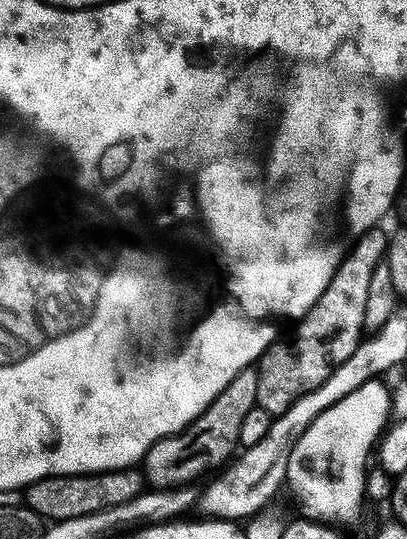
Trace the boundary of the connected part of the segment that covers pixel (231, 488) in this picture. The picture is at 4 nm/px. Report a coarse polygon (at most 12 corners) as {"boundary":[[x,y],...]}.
{"boundary":[[359,346],[323,386],[274,416],[267,438],[214,475],[199,508],[241,522],[286,483],[306,426],[351,394],[372,354]]}

